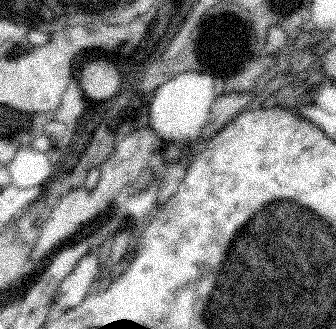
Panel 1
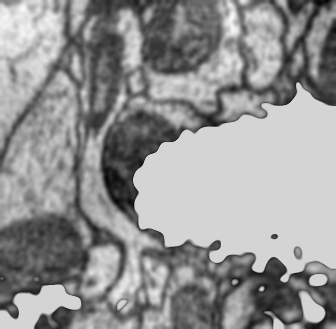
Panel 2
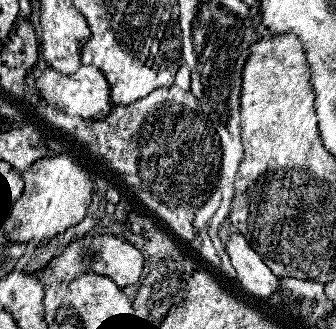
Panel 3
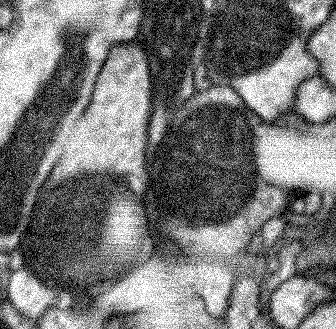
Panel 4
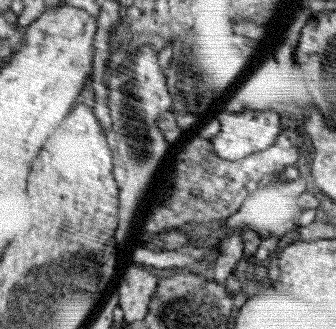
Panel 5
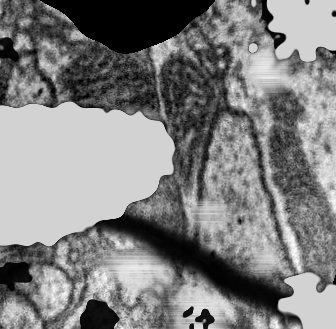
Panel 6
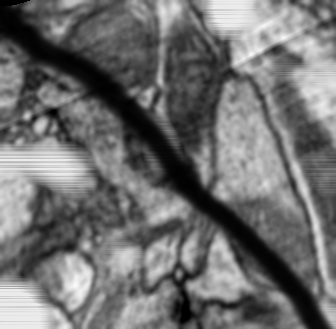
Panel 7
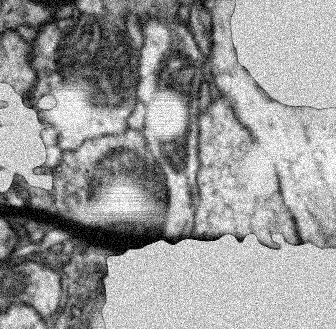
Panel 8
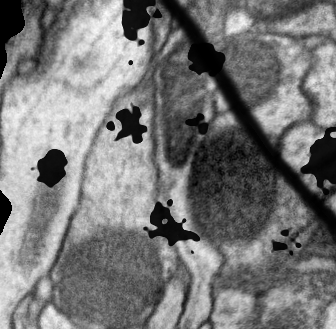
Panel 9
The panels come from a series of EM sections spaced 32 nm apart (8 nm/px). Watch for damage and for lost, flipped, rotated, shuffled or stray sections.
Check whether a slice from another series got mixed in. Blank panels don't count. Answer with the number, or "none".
1

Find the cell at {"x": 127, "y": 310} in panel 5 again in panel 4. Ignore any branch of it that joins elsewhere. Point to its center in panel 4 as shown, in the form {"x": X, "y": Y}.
{"x": 214, "y": 284}

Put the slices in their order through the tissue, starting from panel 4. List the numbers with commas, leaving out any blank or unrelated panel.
4, 6, 7, 3, 9, 8, 2, 5

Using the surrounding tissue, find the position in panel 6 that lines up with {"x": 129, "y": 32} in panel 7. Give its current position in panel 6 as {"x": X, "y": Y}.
{"x": 128, "y": 72}

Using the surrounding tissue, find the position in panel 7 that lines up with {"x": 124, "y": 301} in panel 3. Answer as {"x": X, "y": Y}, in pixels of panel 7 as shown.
{"x": 71, "y": 328}

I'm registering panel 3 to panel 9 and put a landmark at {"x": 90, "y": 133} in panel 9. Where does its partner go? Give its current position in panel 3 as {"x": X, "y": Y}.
{"x": 318, "y": 69}

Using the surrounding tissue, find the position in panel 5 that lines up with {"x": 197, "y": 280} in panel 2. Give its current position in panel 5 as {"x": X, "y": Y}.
{"x": 204, "y": 292}

